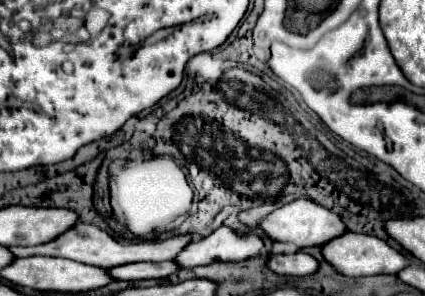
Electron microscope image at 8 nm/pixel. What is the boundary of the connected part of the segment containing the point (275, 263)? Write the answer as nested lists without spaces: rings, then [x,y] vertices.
[[[303,251],[291,253],[291,255],[273,255],[269,259],[269,267],[279,275],[295,275],[295,277],[307,277],[317,273],[319,261]]]

